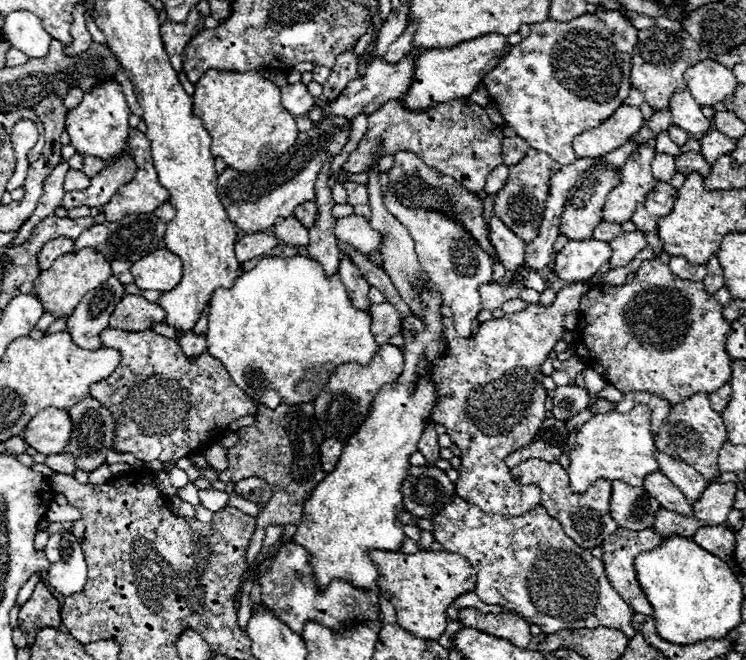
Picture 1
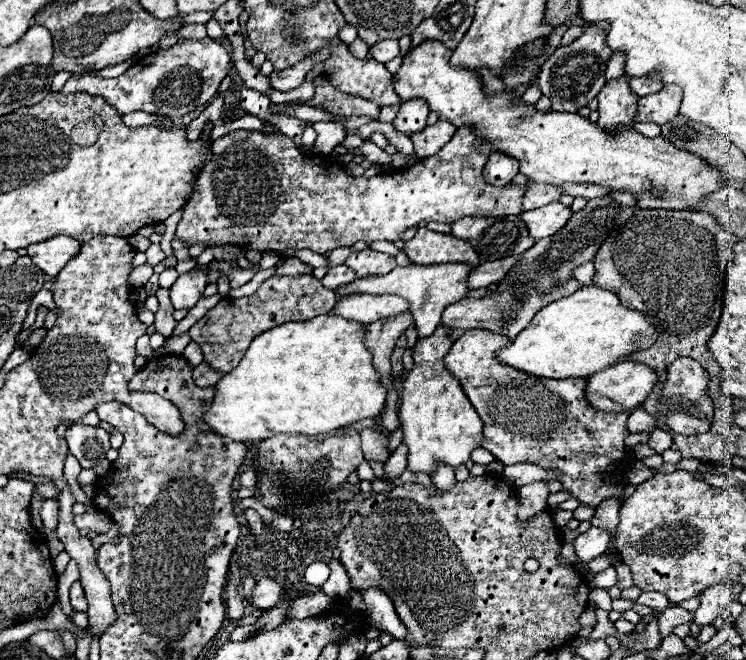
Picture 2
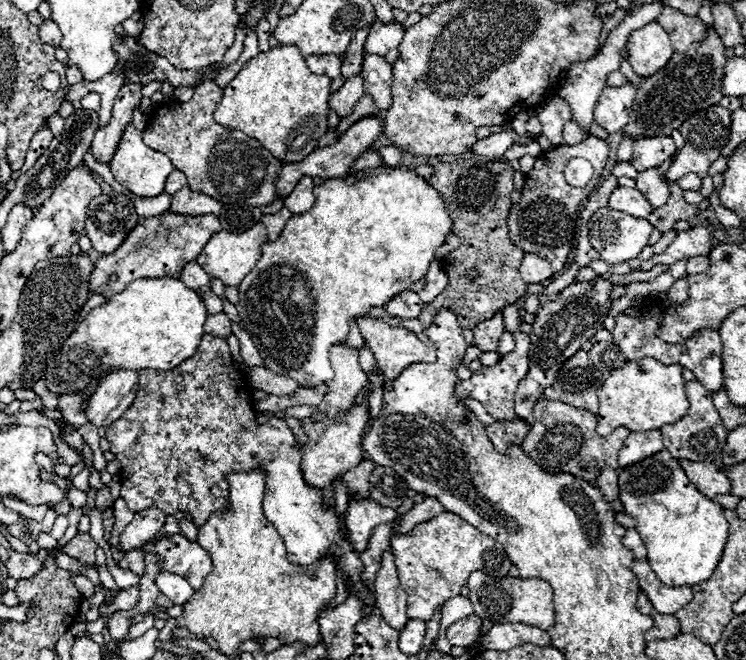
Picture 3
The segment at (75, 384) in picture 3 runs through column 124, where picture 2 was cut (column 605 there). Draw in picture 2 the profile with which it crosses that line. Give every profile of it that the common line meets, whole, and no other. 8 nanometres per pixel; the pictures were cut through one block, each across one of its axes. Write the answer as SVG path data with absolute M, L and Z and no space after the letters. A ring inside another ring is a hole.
M584 286L580 290L576 290L574 294L560 298L548 306L544 306L528 324L528 328L524 332L520 332L512 346L502 348L500 352L496 352L496 358L502 364L508 364L512 368L524 370L528 374L534 376L544 376L544 378L586 378L592 376L600 370L606 370L610 366L614 366L620 358L650 348L654 342L658 340L658 332L656 328L646 320L646 316L642 312L636 312L632 308L626 308L624 304L620 304L620 298L610 292L604 290L600 286Z

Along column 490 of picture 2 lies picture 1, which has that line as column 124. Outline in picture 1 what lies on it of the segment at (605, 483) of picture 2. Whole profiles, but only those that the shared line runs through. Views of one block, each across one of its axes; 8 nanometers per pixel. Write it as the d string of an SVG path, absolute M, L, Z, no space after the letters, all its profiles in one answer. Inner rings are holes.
M106 328L102 332L102 344L108 348L118 348L122 354L122 362L112 376L90 386L90 396L104 404L114 416L114 452L130 452L142 462L176 462L182 456L190 456L198 448L202 450L210 446L220 434L226 432L230 422L256 412L256 404L250 400L250 396L232 382L224 364L210 356L208 350L196 358L188 358L178 340L160 336L152 330L124 332Z

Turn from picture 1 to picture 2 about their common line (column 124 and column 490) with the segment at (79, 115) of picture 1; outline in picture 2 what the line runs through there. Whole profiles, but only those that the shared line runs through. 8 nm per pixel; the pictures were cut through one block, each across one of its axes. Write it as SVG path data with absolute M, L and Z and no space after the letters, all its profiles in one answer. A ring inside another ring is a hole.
M424 40L422 44L406 52L400 70L394 74L396 94L402 98L402 102L424 98L428 100L430 110L438 112L440 118L446 118L454 122L456 126L462 126L462 124L472 126L476 136L486 138L494 150L514 156L520 162L520 174L528 176L532 182L552 184L552 186L558 186L564 182L598 184L598 186L606 186L612 192L618 192L618 190L632 192L632 196L636 196L638 208L664 208L664 210L696 210L704 196L710 196L712 192L718 192L720 188L728 186L728 180L724 180L720 168L710 168L710 164L704 158L676 148L662 136L648 138L632 128L616 128L616 132L608 132L606 128L600 128L588 118L582 118L570 112L542 114L534 106L524 104L524 102L518 102L514 106L506 92L494 98L486 98L480 76L476 72L450 66L450 56L452 56L452 50L446 48L438 40Z

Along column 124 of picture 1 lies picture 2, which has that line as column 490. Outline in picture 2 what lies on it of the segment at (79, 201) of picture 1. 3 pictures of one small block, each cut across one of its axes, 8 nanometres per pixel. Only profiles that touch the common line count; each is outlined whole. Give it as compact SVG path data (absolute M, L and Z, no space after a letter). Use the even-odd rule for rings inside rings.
M492 152L484 168L484 180L494 186L506 186L518 174L518 166L520 166L518 160L512 160L502 152Z

